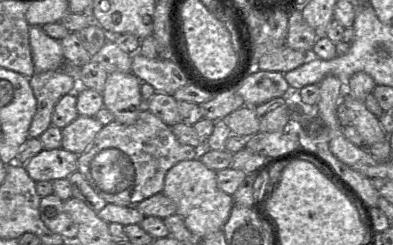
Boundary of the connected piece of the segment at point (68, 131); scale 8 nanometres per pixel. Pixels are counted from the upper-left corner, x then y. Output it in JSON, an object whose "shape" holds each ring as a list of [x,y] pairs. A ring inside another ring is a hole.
{"shape":[[[79,115],[62,128],[62,148],[80,155],[93,143],[103,125],[95,117]]]}

